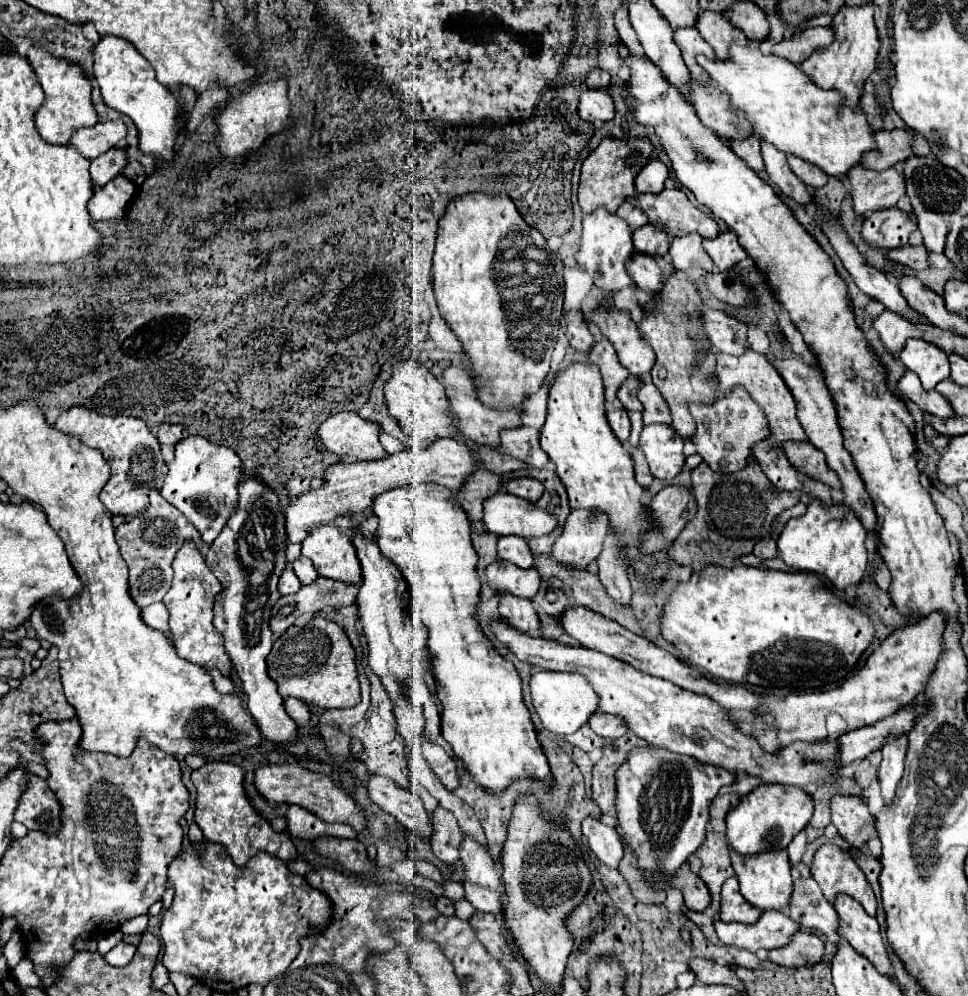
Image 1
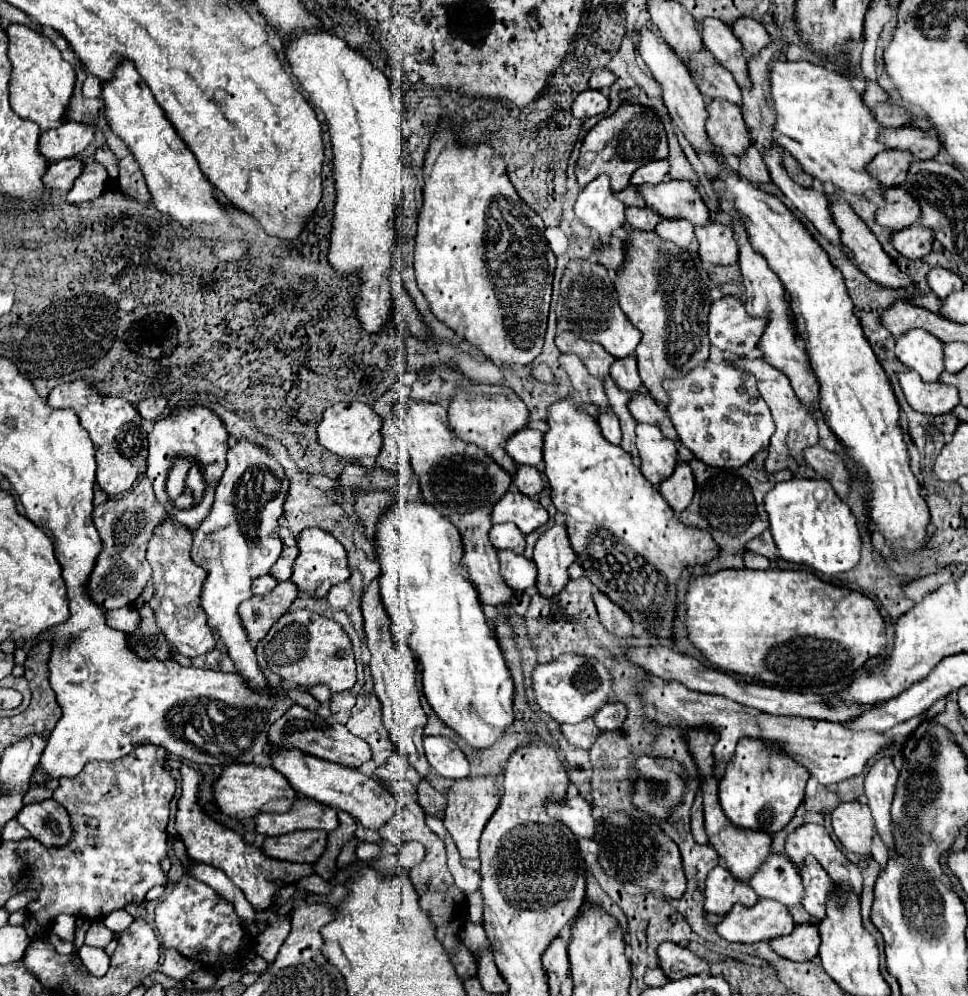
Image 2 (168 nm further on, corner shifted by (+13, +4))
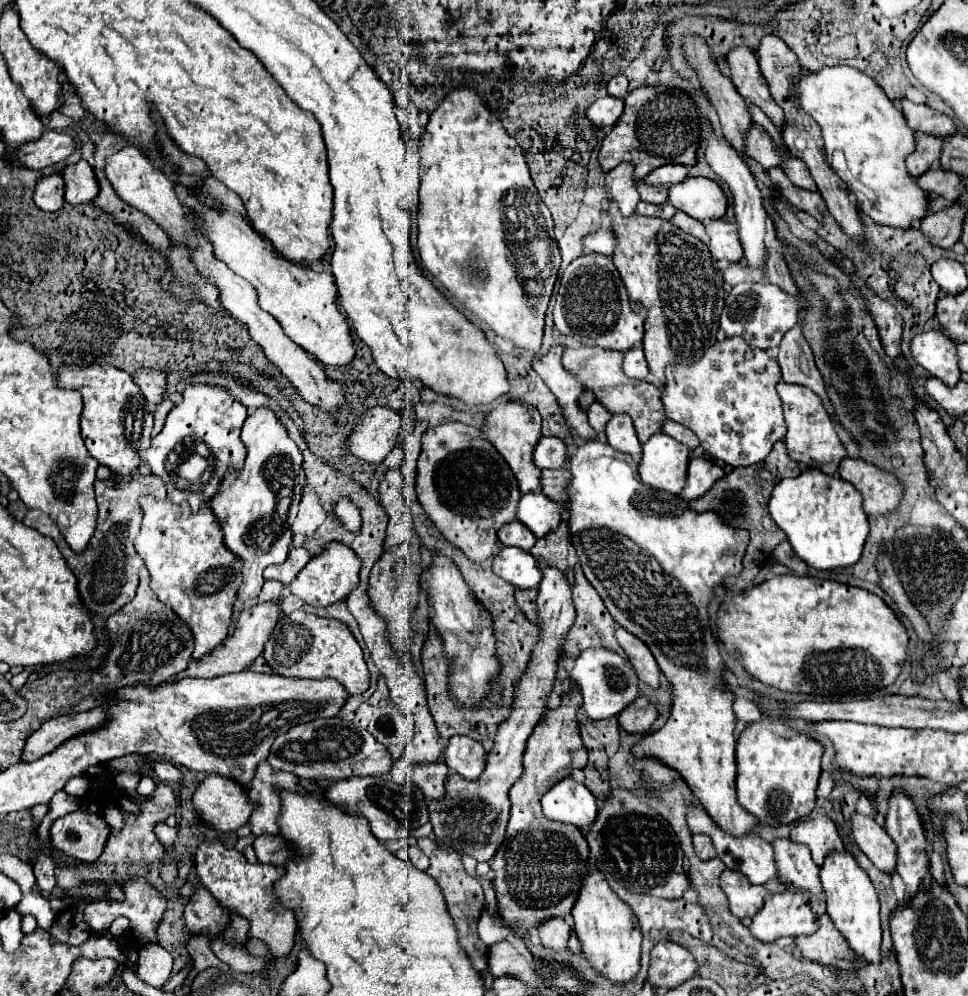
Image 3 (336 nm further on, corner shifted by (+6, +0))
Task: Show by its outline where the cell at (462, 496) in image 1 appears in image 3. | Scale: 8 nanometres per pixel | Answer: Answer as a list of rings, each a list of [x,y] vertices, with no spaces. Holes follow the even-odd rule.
[[[445,423],[423,435],[417,495],[443,537],[457,545],[471,561],[479,563],[497,555],[497,529],[515,519],[521,493],[513,471],[495,445],[471,435],[481,435],[481,431],[463,423]]]

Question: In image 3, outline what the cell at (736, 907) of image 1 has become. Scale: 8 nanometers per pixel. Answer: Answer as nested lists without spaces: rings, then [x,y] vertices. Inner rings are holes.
[[[725,869],[721,873],[721,889],[729,899],[729,909],[737,913],[739,919],[743,919],[743,917],[753,917],[761,909],[763,901],[775,891],[789,889],[789,883],[777,879],[777,881],[767,881],[765,885],[753,885],[743,873]]]

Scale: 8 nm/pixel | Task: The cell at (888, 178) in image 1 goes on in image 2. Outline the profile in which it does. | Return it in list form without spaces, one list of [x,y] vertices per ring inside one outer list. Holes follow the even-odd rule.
[[[886,149],[874,157],[866,169],[882,187],[896,187],[906,179],[906,169],[912,163],[912,155],[908,151]]]

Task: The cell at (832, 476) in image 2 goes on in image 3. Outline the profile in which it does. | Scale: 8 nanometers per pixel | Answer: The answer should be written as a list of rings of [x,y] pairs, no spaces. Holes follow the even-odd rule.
[[[845,457],[839,467],[839,477],[853,483],[861,491],[867,515],[893,513],[903,499],[903,483],[899,483],[893,473],[861,459]]]

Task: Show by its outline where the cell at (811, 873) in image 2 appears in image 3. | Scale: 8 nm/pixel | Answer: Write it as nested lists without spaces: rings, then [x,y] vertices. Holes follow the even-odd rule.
[[[779,837],[773,841],[773,849],[775,849],[779,877],[795,885],[799,891],[811,893],[815,901],[819,901],[823,891],[819,881],[819,867],[813,863],[809,847]]]

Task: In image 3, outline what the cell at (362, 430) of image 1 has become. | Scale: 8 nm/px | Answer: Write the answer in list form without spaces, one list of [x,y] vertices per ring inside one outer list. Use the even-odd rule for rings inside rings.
[[[373,407],[359,421],[349,451],[367,463],[381,463],[397,445],[401,415],[387,407]]]

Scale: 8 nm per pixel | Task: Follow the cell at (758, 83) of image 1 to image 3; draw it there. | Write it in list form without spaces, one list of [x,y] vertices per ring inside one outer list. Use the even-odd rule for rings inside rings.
[[[845,65],[823,67],[817,73],[801,75],[793,93],[799,107],[819,123],[827,161],[857,197],[865,215],[877,225],[903,231],[913,229],[913,221],[925,219],[927,191],[917,185],[905,167],[905,159],[915,149],[915,131],[871,77]]]

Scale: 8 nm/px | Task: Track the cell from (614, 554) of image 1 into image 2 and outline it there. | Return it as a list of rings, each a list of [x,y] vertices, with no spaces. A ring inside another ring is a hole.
[[[594,591],[594,603],[600,615],[602,625],[620,637],[630,637],[632,635],[632,621],[630,617],[626,617],[626,611],[620,605],[614,605],[614,601],[610,601],[610,597],[606,597],[604,593]]]

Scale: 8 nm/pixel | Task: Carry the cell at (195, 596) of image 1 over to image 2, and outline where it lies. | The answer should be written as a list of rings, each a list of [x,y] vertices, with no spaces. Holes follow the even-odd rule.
[[[166,519],[154,531],[146,557],[154,571],[152,573],[154,597],[150,599],[150,607],[154,609],[156,623],[162,629],[166,641],[176,651],[194,659],[212,651],[216,641],[214,641],[214,633],[206,625],[206,615],[200,607],[200,591],[206,581],[206,571],[192,561],[190,549],[192,549],[192,531],[184,525],[178,525]]]

